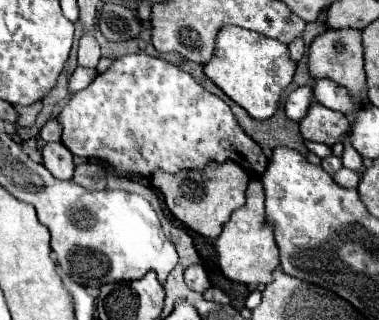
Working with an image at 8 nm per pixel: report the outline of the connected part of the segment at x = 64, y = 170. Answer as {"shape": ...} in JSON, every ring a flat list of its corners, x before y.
{"shape":[[60,142,46,144,42,148,42,156,44,156,44,162,42,164,52,172,54,178,72,180,72,176,74,176,72,152,64,144,60,144]]}

